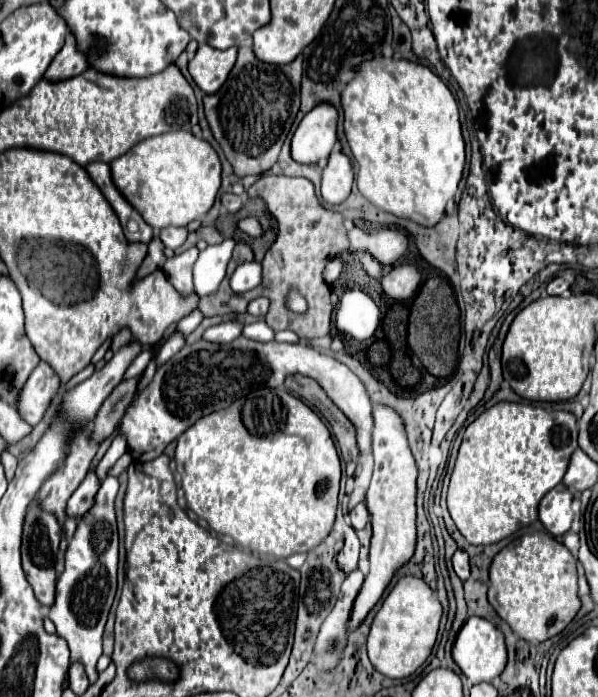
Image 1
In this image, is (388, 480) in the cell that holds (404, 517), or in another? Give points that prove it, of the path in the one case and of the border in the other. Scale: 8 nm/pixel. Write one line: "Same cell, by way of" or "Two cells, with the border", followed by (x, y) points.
Same cell, by way of (397, 499)

